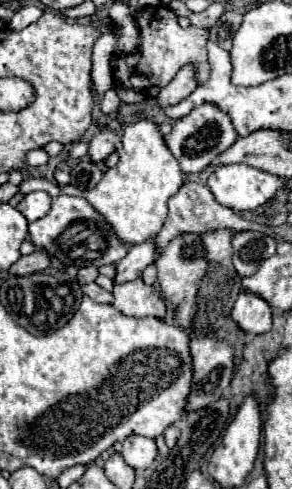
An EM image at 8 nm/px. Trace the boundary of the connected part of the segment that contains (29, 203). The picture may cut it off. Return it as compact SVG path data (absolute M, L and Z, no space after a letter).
M30 192L26 194L20 202L18 202L18 210L24 214L24 218L28 222L34 222L38 218L44 218L50 210L50 194L46 192Z

